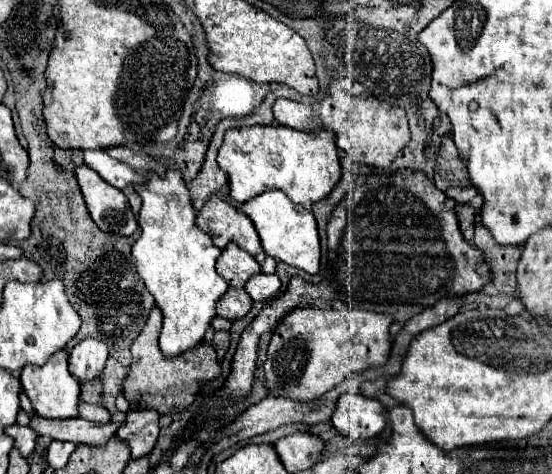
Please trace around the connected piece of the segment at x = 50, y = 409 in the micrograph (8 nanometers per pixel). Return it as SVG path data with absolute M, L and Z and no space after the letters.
M57 351L43 367L27 365L21 371L21 385L27 393L27 397L33 403L33 409L37 415L47 419L71 419L77 417L79 407L79 383L73 379L73 375L67 369L67 351Z

